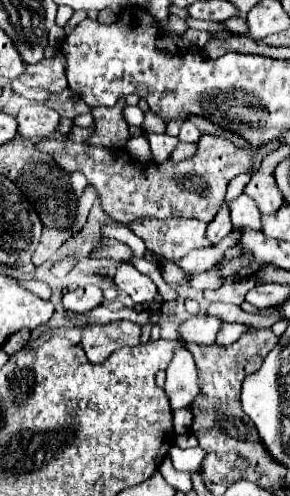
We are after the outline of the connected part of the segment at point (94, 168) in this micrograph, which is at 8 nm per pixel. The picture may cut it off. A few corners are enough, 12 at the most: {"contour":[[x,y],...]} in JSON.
{"contour":[[93,129],[37,149],[83,171],[117,223],[211,223],[251,153],[203,135],[193,157],[139,163],[89,147]]}

